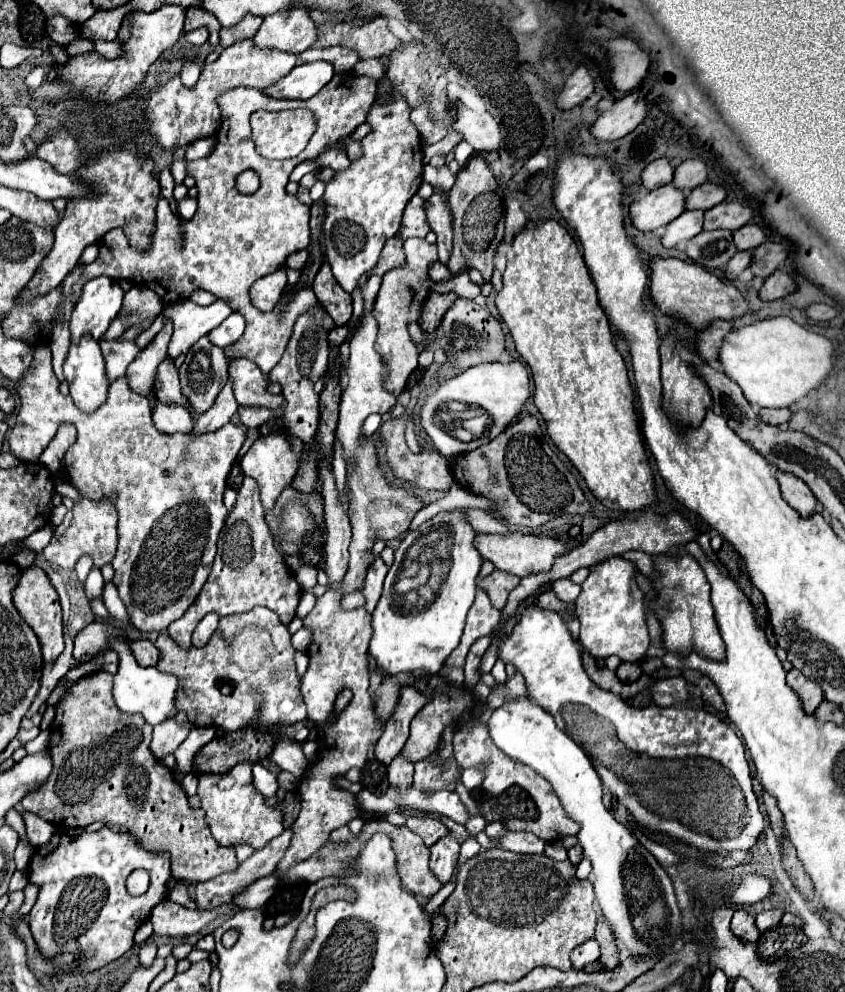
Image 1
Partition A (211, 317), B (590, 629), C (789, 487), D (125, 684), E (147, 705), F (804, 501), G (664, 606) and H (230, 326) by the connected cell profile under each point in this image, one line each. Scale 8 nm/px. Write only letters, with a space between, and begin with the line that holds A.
A
B
C F
D E
G
H

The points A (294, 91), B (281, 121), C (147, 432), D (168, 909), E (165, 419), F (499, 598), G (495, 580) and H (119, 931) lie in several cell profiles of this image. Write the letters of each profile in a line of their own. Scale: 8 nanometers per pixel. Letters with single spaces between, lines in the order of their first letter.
A
B
C
D
E
F G
H

